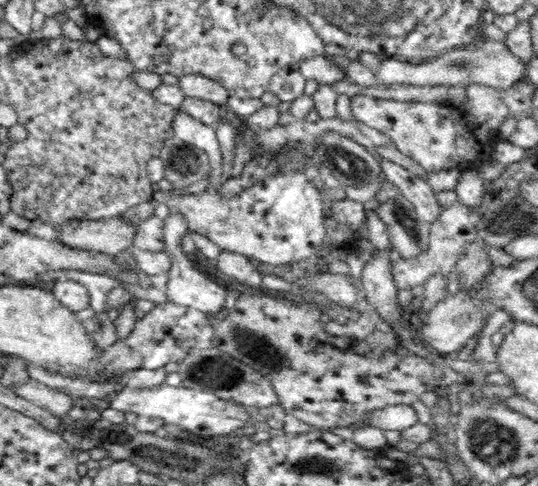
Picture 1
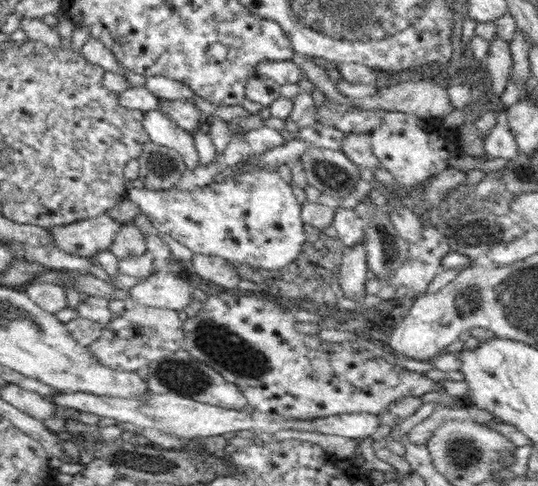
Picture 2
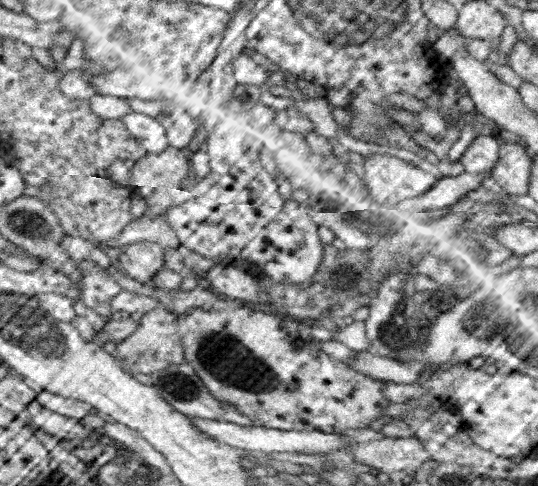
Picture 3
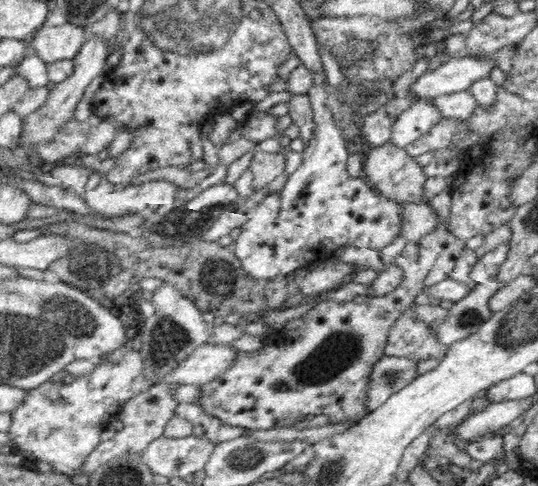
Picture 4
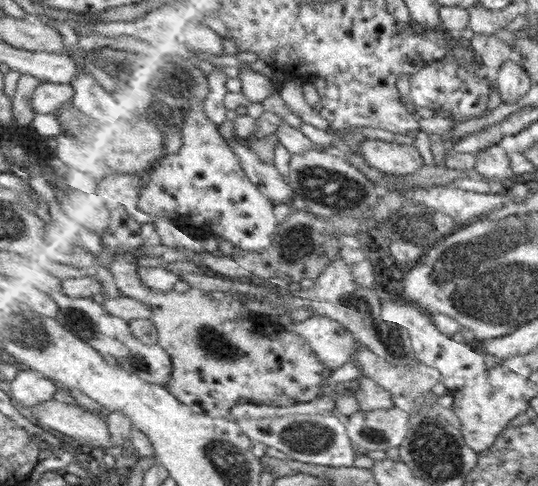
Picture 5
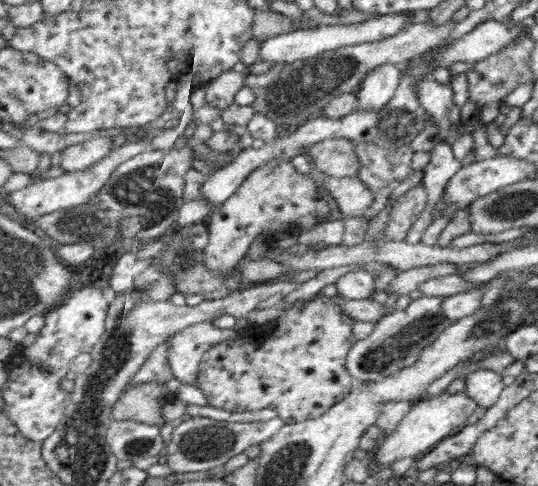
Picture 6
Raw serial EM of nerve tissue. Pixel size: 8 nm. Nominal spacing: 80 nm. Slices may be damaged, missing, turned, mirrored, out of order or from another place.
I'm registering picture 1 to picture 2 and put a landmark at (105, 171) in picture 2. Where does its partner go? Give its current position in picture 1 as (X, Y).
(130, 169)

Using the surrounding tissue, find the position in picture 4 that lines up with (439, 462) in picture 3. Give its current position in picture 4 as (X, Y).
(133, 465)

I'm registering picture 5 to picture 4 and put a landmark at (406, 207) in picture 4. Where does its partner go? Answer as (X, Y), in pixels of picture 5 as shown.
(119, 183)

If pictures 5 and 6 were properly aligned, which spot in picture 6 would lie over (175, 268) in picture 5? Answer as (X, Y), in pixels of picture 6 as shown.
(333, 269)

